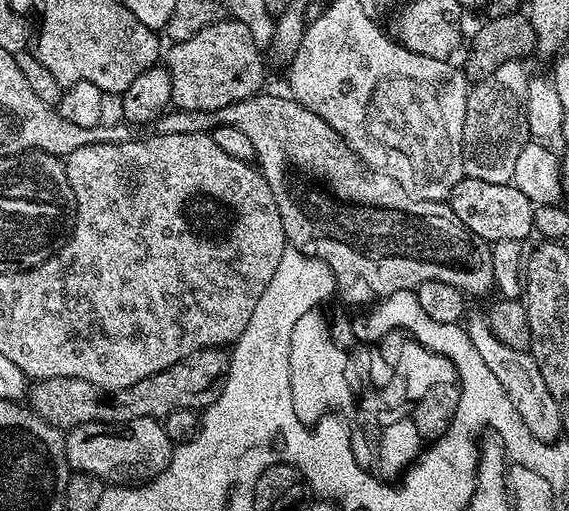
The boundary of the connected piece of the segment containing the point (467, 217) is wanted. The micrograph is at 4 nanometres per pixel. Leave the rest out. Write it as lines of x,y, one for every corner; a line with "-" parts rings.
465,177
454,185
450,196
453,213
478,237
495,241
497,239
527,240
534,231
536,207
511,183
491,183
481,179

